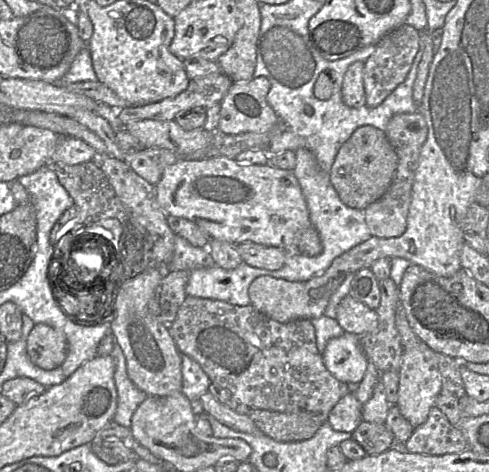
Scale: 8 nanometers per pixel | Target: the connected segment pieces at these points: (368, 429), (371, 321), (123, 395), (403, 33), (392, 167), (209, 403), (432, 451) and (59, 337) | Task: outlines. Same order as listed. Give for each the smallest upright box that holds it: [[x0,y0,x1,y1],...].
[[352,421,396,455],[336,294,377,336],[111,340,148,428],[363,24,421,106],[330,125,397,210],[199,393,259,434],[404,406,469,456],[27,324,68,370]]

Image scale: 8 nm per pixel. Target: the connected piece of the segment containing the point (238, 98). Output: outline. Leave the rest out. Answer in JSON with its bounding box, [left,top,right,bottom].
[218,76,279,135]

